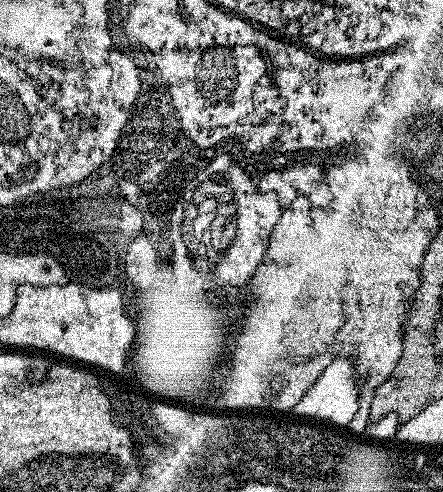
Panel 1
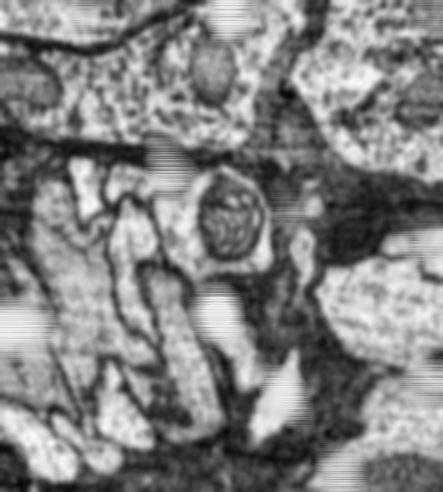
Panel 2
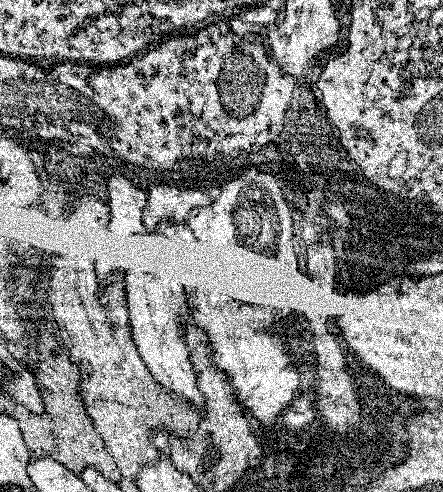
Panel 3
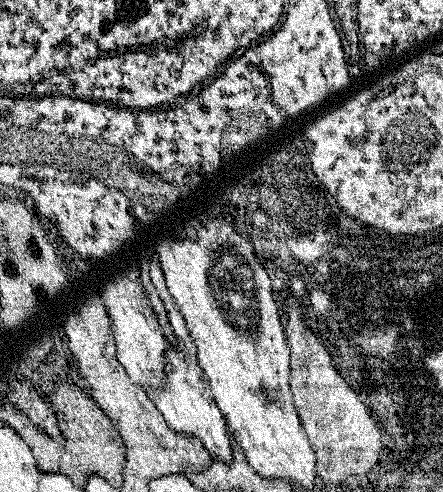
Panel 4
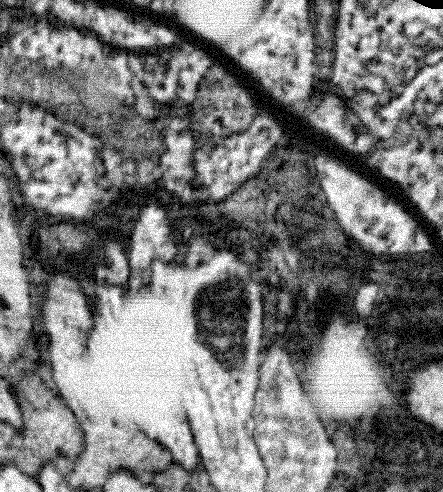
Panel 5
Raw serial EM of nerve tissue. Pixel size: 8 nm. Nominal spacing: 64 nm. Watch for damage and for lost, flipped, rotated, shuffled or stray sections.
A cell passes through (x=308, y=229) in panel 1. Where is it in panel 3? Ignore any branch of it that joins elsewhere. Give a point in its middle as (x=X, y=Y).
(x=153, y=284)

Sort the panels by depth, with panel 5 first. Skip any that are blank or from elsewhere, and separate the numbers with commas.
5, 4, 3, 2, 1

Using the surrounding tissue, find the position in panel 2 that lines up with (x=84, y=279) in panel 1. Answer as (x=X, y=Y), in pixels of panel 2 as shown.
(x=355, y=248)

